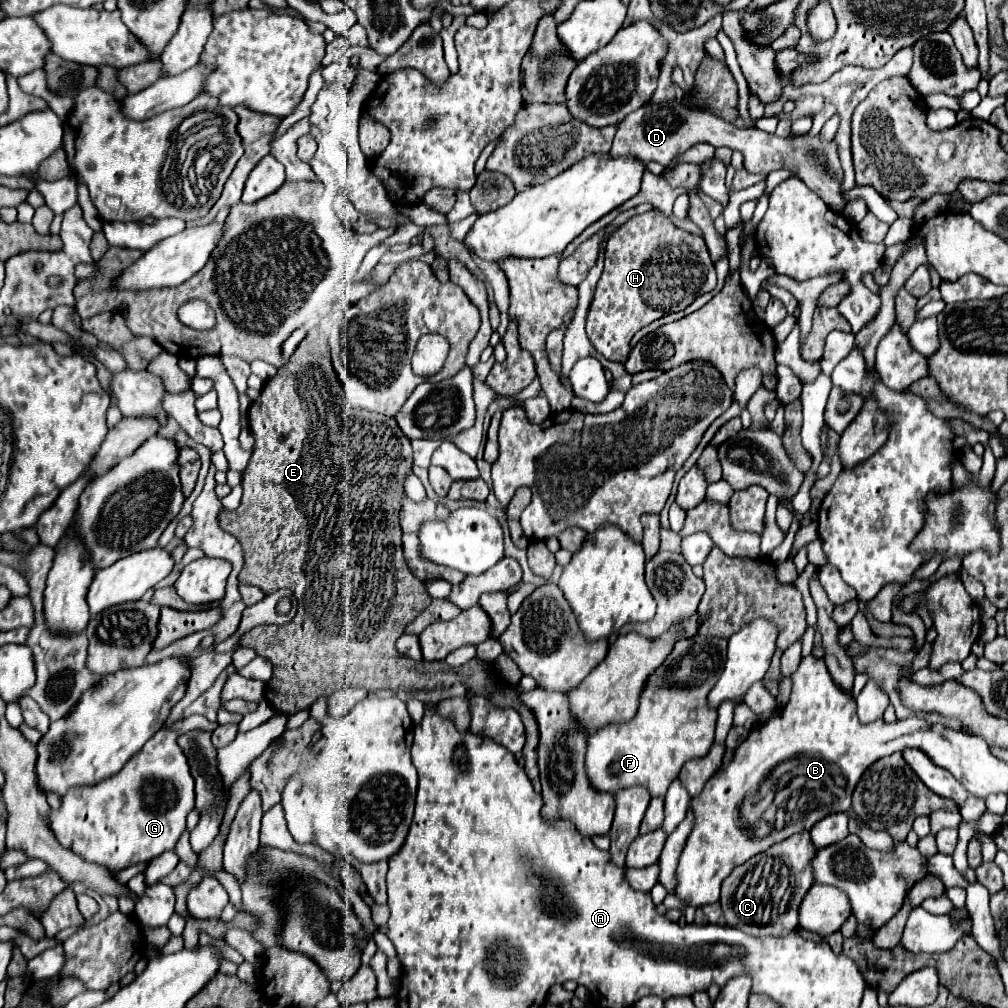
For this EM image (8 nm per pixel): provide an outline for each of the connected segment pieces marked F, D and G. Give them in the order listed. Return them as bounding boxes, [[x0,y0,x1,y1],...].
[[586,634,726,796],[610,100,844,212],[50,728,196,872]]

